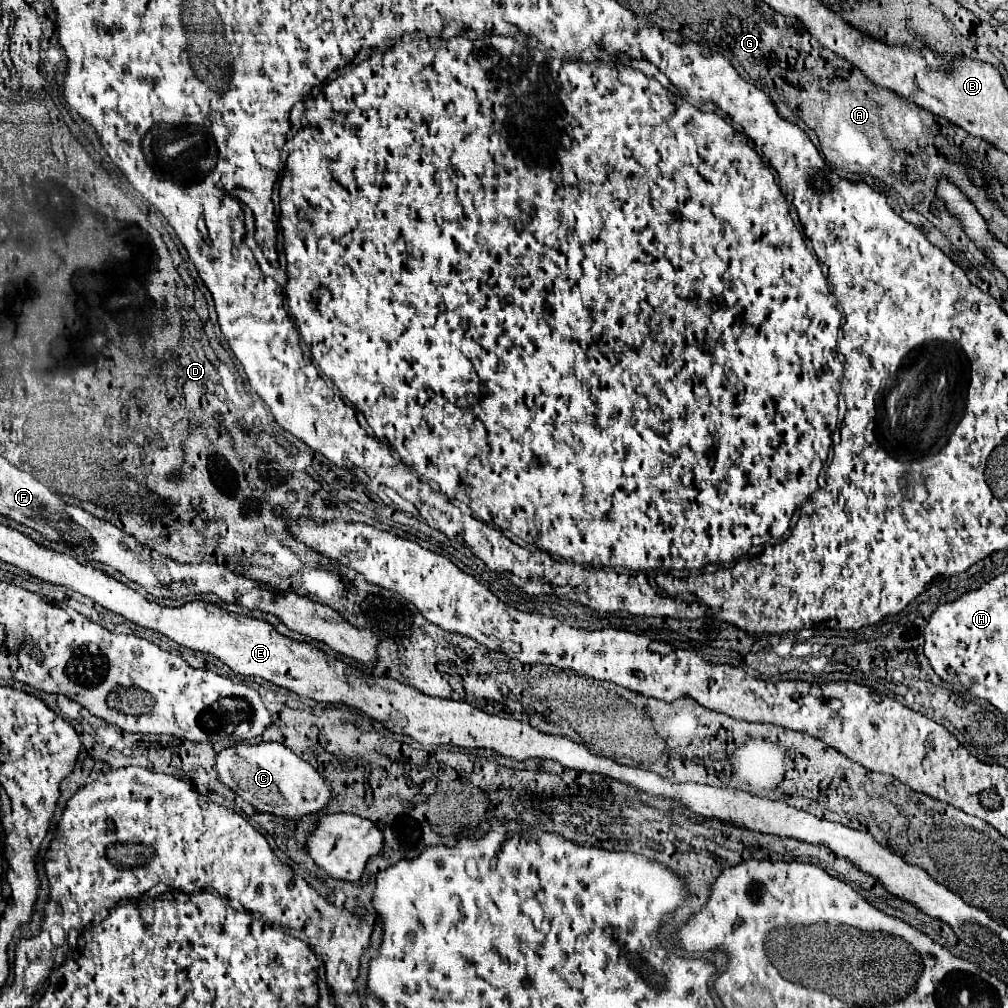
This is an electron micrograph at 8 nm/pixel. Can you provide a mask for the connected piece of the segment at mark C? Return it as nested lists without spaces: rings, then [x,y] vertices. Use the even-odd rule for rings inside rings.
[[[279,741],[225,747],[217,753],[215,771],[217,779],[223,785],[249,801],[257,811],[281,817],[301,817],[307,813],[317,813],[333,797],[331,787],[325,783],[325,779]]]

